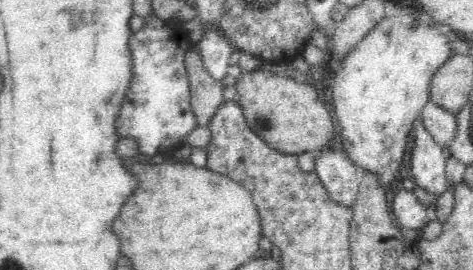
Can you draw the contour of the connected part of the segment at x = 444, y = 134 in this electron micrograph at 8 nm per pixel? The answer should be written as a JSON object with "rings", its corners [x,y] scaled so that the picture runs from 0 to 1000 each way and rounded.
{"rings":[[[907,370],[888,407],[886,444],[896,459],[903,485],[932,544],[951,548],[966,474],[966,433],[962,419],[945,415],[924,381]]]}

